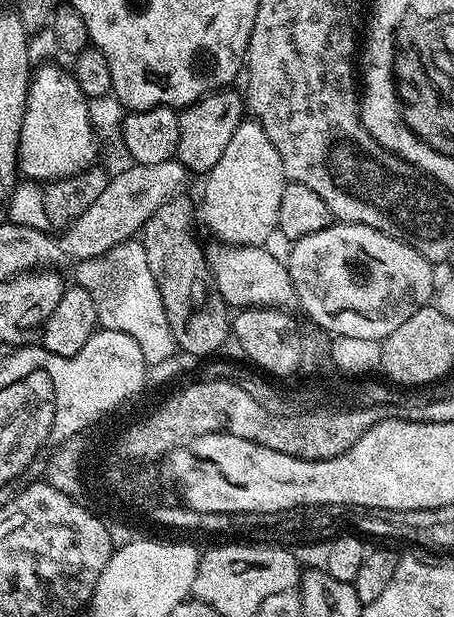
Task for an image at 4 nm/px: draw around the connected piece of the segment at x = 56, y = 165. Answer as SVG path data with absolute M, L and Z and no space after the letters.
M49 61L32 72L29 81L29 95L25 99L25 116L21 122L21 144L17 147L19 171L29 181L52 181L66 179L80 171L90 170L97 159L99 135L94 130L89 116L89 102L79 89L72 70L56 67Z

